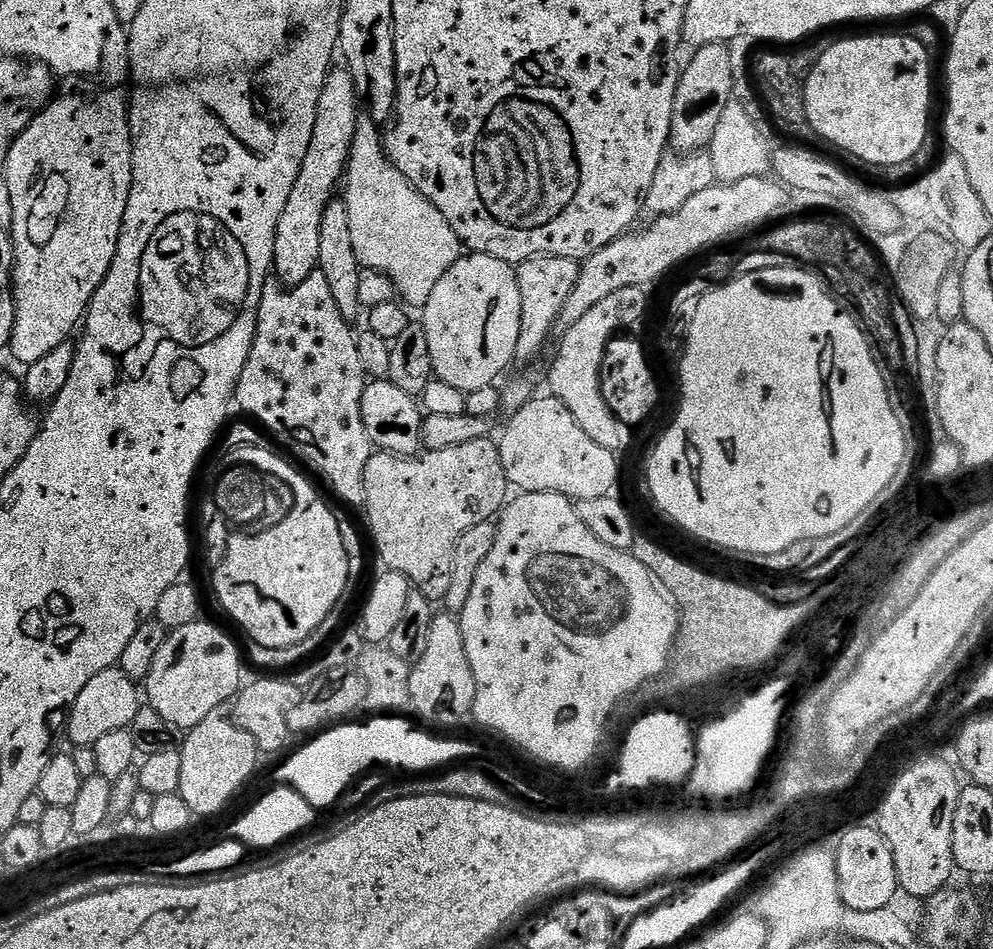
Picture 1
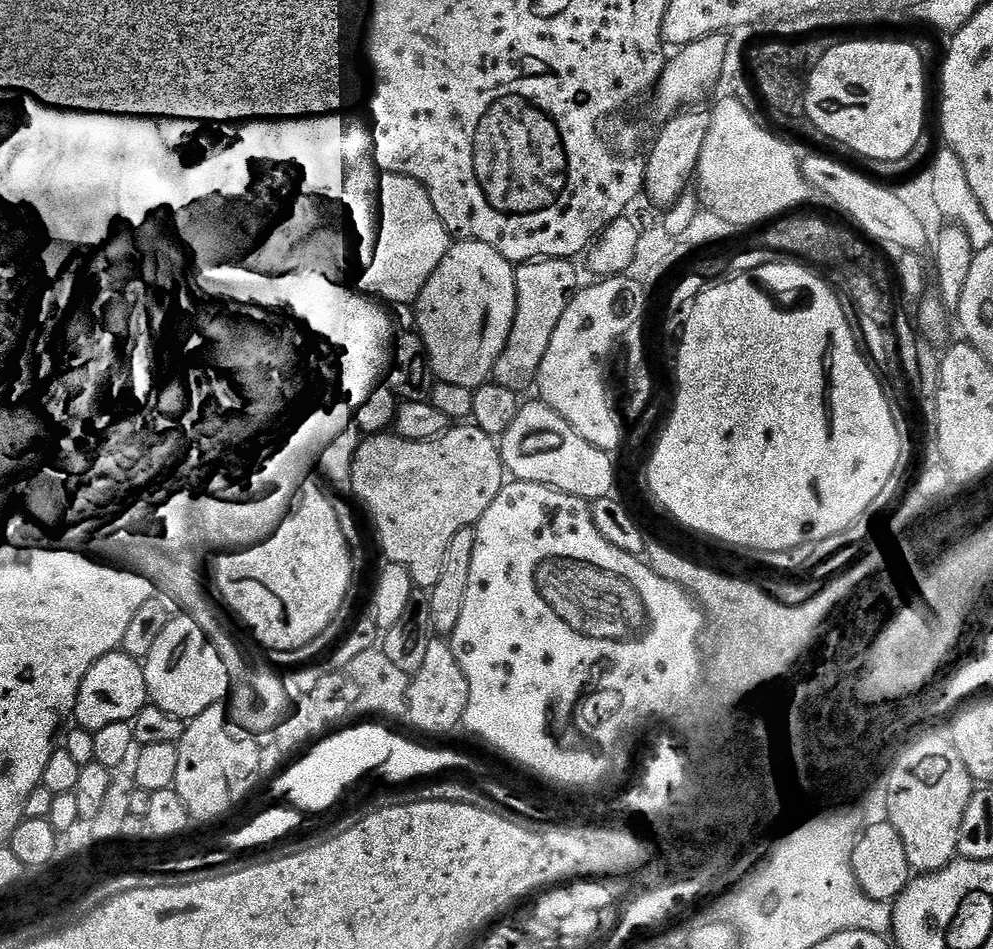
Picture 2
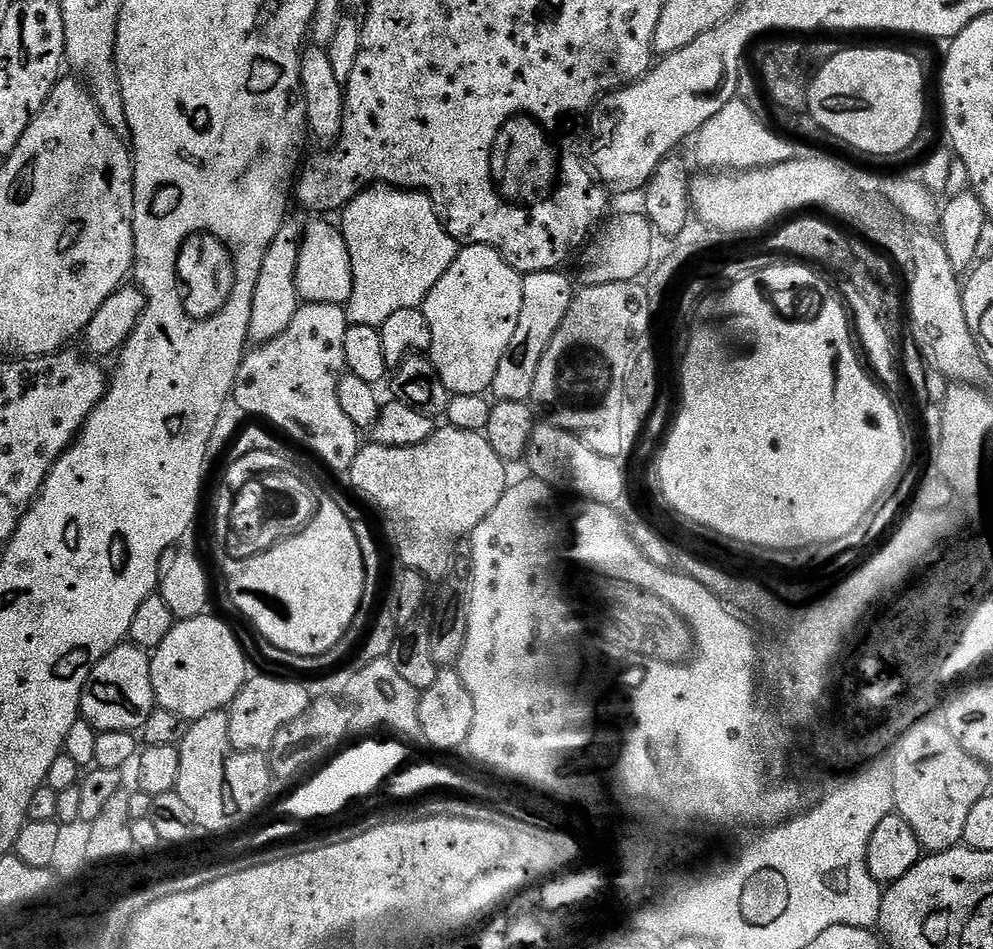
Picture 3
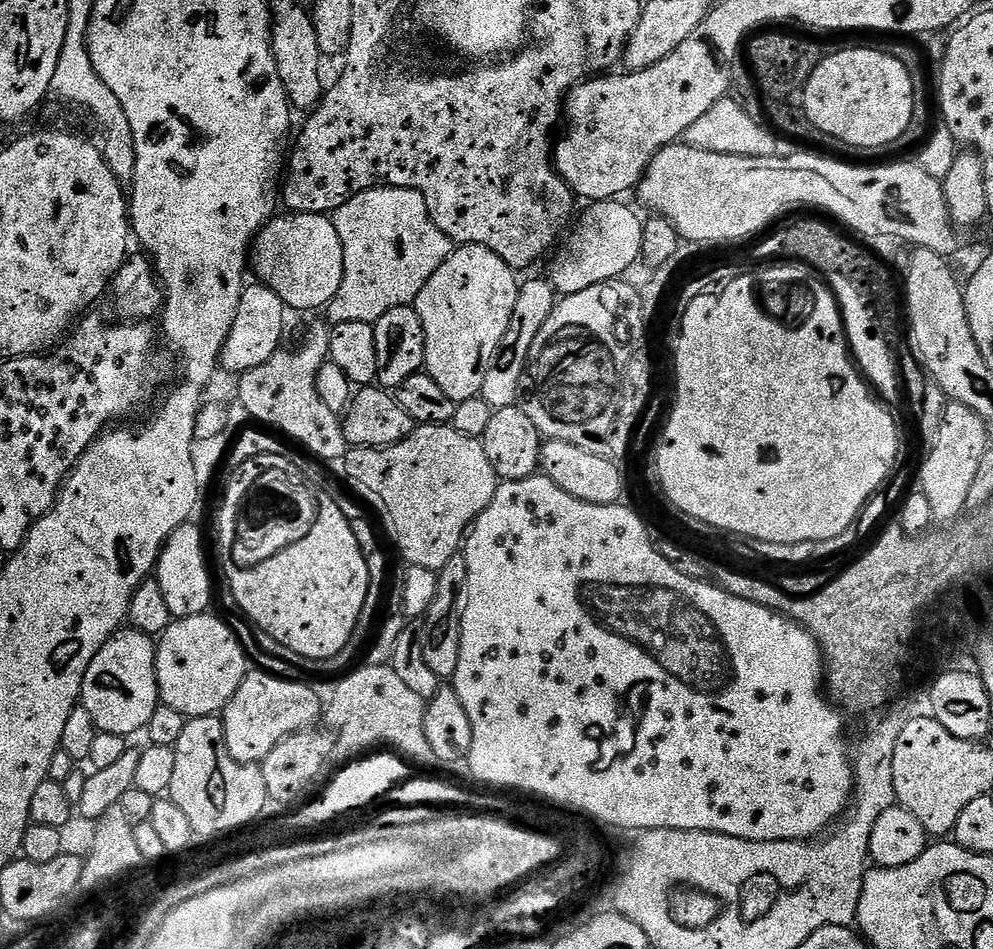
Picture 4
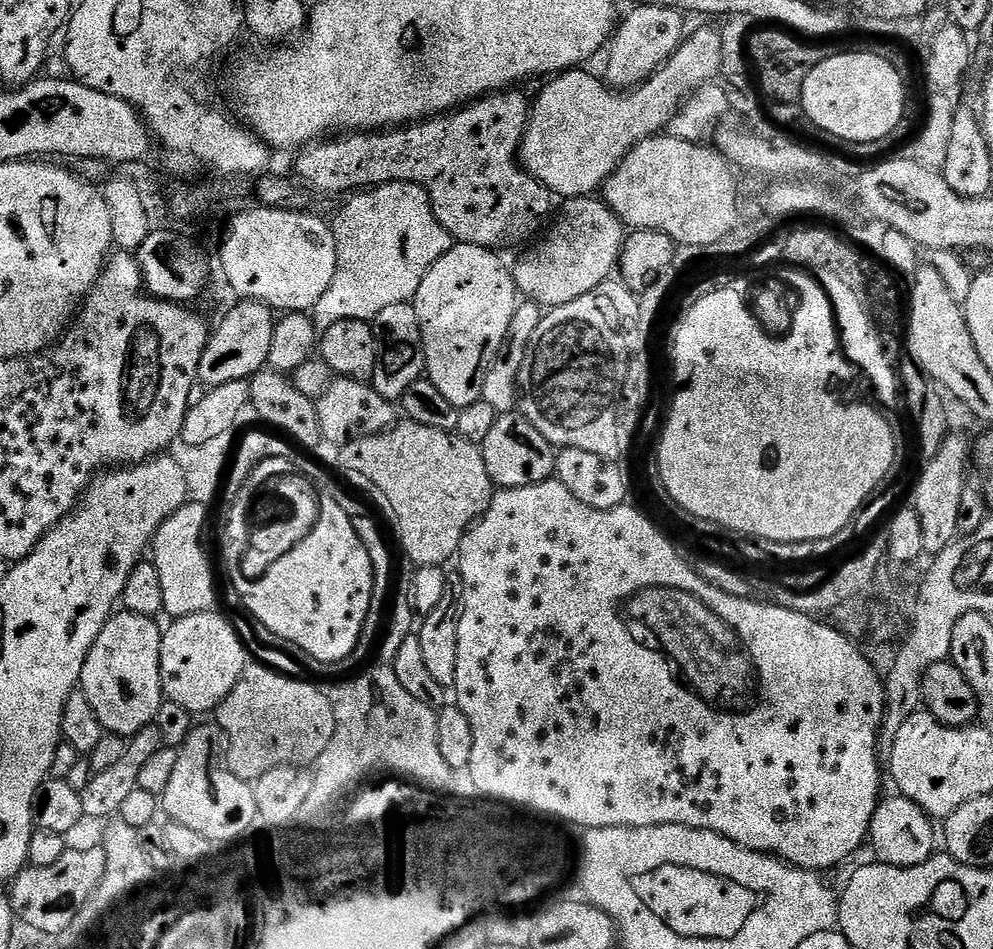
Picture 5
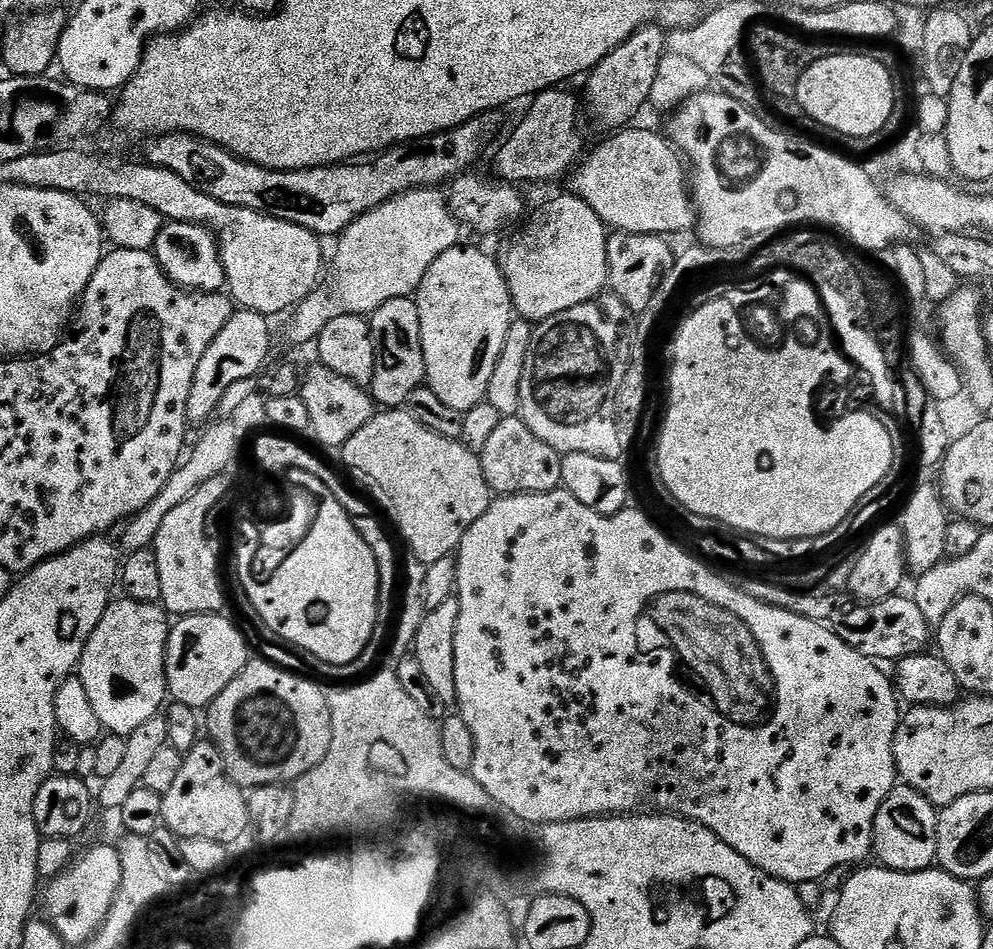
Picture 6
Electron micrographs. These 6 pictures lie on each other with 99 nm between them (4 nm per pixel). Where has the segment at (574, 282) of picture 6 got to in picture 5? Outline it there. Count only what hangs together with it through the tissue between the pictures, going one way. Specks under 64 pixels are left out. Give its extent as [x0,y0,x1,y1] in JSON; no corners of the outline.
[514,198,626,310]

